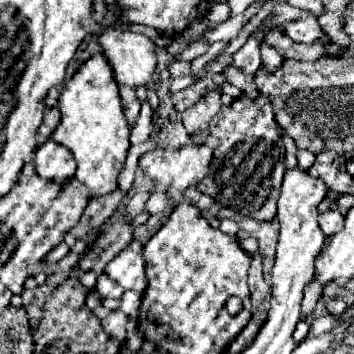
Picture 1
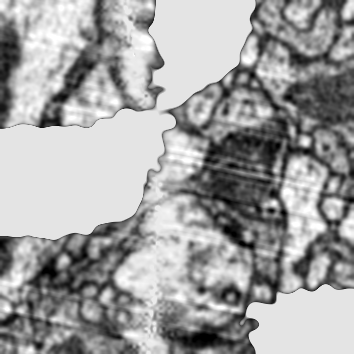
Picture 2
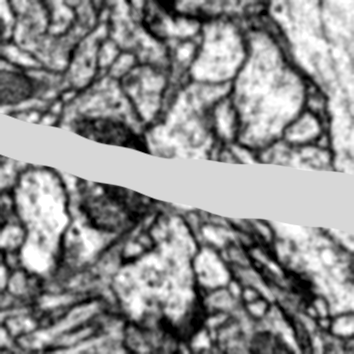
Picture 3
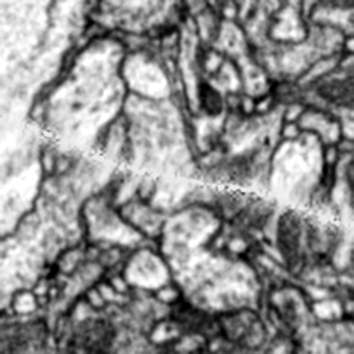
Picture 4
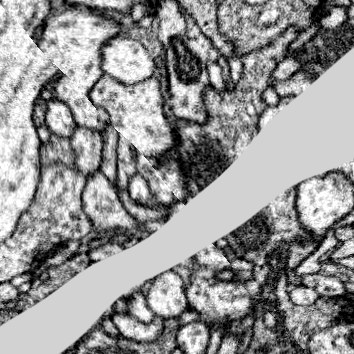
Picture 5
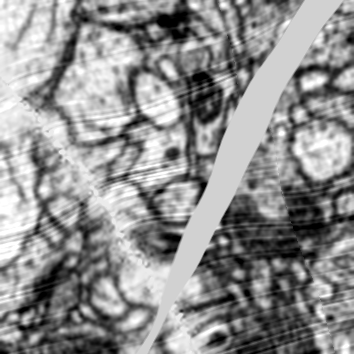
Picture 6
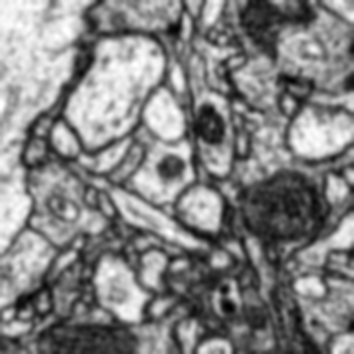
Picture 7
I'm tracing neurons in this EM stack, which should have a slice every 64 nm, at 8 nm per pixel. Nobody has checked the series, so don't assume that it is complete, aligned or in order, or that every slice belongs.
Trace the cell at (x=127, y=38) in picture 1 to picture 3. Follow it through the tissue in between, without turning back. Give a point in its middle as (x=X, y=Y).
(x=221, y=57)

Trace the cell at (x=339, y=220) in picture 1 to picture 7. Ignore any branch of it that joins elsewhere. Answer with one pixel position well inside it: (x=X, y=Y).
(x=337, y=190)

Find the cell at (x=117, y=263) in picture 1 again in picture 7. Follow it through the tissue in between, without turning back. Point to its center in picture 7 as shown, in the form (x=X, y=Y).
(x=153, y=265)

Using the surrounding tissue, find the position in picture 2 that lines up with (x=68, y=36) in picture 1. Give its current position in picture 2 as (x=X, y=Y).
(x=68, y=47)

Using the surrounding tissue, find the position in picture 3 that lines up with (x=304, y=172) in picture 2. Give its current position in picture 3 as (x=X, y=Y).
(x=43, y=200)

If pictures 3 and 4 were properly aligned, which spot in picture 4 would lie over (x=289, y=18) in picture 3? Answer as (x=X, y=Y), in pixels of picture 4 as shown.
(x=64, y=29)

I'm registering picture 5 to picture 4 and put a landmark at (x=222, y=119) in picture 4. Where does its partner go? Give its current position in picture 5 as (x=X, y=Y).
(x=199, y=82)

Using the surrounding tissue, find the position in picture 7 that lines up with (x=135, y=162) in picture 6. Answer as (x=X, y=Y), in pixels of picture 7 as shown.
(x=136, y=173)

